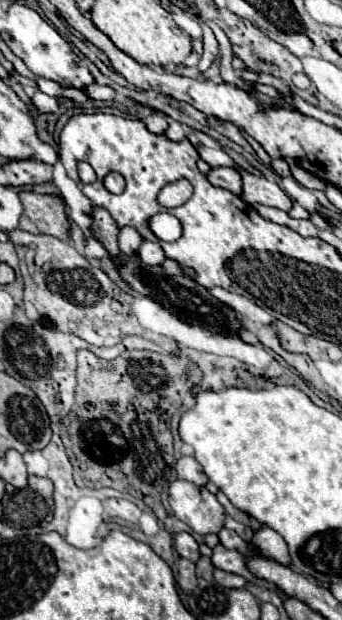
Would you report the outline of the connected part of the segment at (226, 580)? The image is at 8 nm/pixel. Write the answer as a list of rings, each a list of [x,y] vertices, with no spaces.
[[[215,569],[215,581],[223,587],[245,587],[247,579],[245,577],[239,577],[235,573],[227,573],[227,571],[221,571],[221,569]]]

